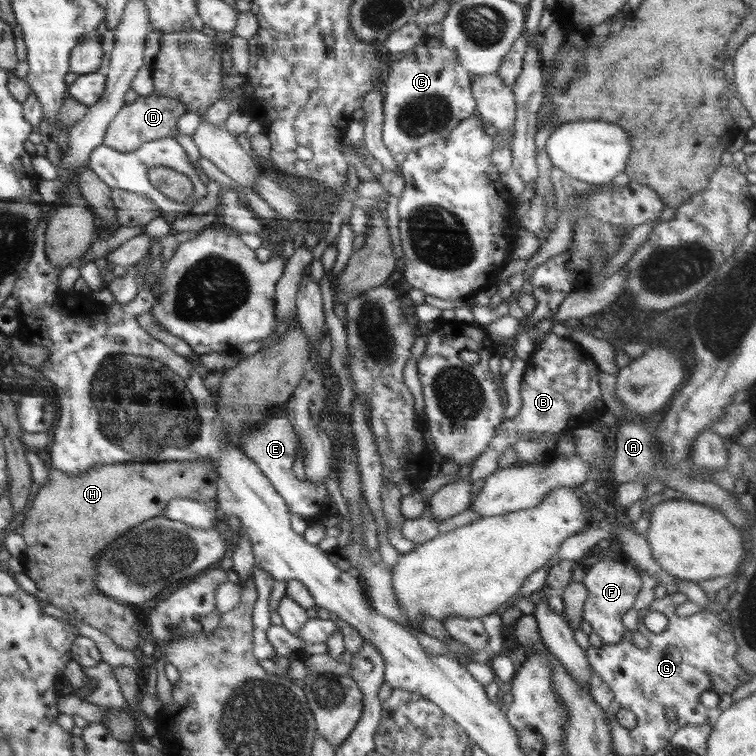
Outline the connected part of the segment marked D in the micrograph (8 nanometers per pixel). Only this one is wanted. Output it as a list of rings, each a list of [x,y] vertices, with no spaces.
[[[153,93],[151,96],[139,96],[135,102],[124,105],[112,119],[104,136],[103,143],[118,151],[136,150],[142,143],[150,140],[175,137],[178,132],[178,118],[188,112],[186,103]]]

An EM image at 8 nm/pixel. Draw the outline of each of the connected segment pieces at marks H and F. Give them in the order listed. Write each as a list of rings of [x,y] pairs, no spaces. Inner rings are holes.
[[[168,459],[146,462],[126,462],[94,465],[94,468],[70,476],[52,466],[46,483],[39,489],[34,498],[34,504],[26,515],[18,522],[18,532],[23,538],[26,548],[20,561],[24,567],[23,573],[30,576],[38,590],[47,594],[47,602],[61,608],[75,618],[89,624],[106,634],[120,648],[135,651],[141,637],[138,620],[132,614],[128,604],[120,603],[114,598],[108,598],[94,584],[94,556],[106,548],[116,536],[124,535],[132,526],[160,516],[173,498],[191,498],[202,502],[214,500],[216,497],[218,472],[216,466],[207,459],[185,460]]]
[[[605,559],[594,564],[586,572],[583,583],[588,589],[588,598],[583,606],[583,620],[590,623],[594,632],[602,639],[603,645],[619,644],[627,632],[622,625],[622,615],[633,608],[636,596],[642,587],[638,569]]]

